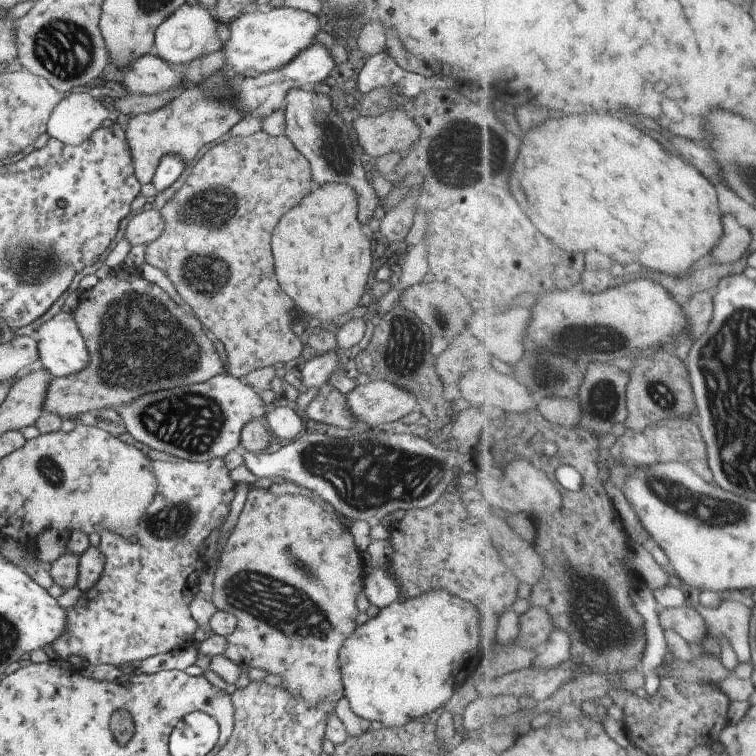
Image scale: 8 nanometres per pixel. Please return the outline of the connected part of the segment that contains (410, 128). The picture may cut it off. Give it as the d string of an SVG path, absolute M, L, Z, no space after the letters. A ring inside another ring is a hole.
M403 109L385 111L375 117L356 114L350 124L354 130L355 141L358 141L372 159L390 153L398 153L401 158L404 158L407 150L419 138L419 127L413 123L413 119L409 118Z

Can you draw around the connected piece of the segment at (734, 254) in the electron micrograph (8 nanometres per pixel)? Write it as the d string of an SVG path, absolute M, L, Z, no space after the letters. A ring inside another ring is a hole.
M735 215L723 216L724 234L710 256L718 264L735 264L745 256L751 244L749 228L743 226Z

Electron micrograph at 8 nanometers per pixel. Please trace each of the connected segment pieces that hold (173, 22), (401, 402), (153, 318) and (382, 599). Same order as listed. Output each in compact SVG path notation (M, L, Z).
M181 3L166 16L154 32L152 54L174 67L185 67L191 60L222 48L219 22L201 3Z
M372 378L358 384L345 396L348 409L356 421L363 421L371 428L409 414L416 405L410 392L385 379Z
M135 266L126 267L117 274L111 272L90 289L80 292L77 307L71 314L88 352L88 365L72 375L51 380L42 412L55 413L65 419L89 410L120 408L141 395L202 383L222 373L222 363L213 342L201 330L197 318L183 312L161 288L140 278Z
M372 564L371 570L362 576L362 590L369 602L377 608L383 608L402 596L396 578L383 570L385 565Z

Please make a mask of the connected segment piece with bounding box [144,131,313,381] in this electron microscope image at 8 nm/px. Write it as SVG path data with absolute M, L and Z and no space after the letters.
M258 131L249 136L231 136L227 140L223 140L220 144L209 148L202 156L193 164L192 171L189 172L187 182L184 183L179 190L159 209L161 218L163 219L163 228L159 236L150 243L145 245L144 262L151 266L162 270L163 274L173 284L175 292L181 296L181 300L193 310L193 314L199 318L199 322L203 324L205 330L209 330L211 336L215 336L215 340L221 342L223 350L225 350L225 358L227 358L227 372L233 378L244 381L244 378L252 370L263 367L272 367L277 362L289 362L293 360L299 352L301 352L301 338L291 331L291 323L296 319L291 315L291 308L294 302L291 302L281 288L275 282L275 274L273 274L273 257L270 251L270 238L273 227L280 219L279 216L283 212L287 212L291 206L295 206L299 202L301 196L306 195L312 188L313 180L310 175L310 166L307 159L292 145L292 142L283 134L279 136L269 136L266 132Z

